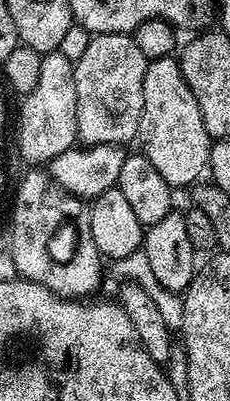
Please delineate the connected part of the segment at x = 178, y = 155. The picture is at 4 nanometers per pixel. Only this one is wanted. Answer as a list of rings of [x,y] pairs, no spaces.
[[[167,56],[148,61],[148,69],[143,79],[142,97],[142,114],[138,135],[139,151],[146,158],[150,158],[154,170],[158,170],[158,174],[162,174],[162,178],[166,178],[166,182],[172,185],[173,189],[180,190],[184,187],[187,189],[189,186],[195,185],[203,177],[200,175],[205,175],[214,141],[208,135],[206,122],[202,122],[202,110],[198,110],[198,98],[194,98],[194,94],[182,74],[179,59]]]

